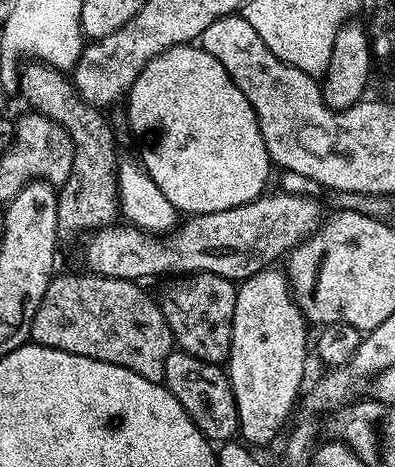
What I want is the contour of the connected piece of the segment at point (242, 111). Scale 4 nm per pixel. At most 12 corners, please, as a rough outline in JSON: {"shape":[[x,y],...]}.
{"shape":[[201,46],[129,90],[139,162],[189,217],[266,194],[257,114]]}

